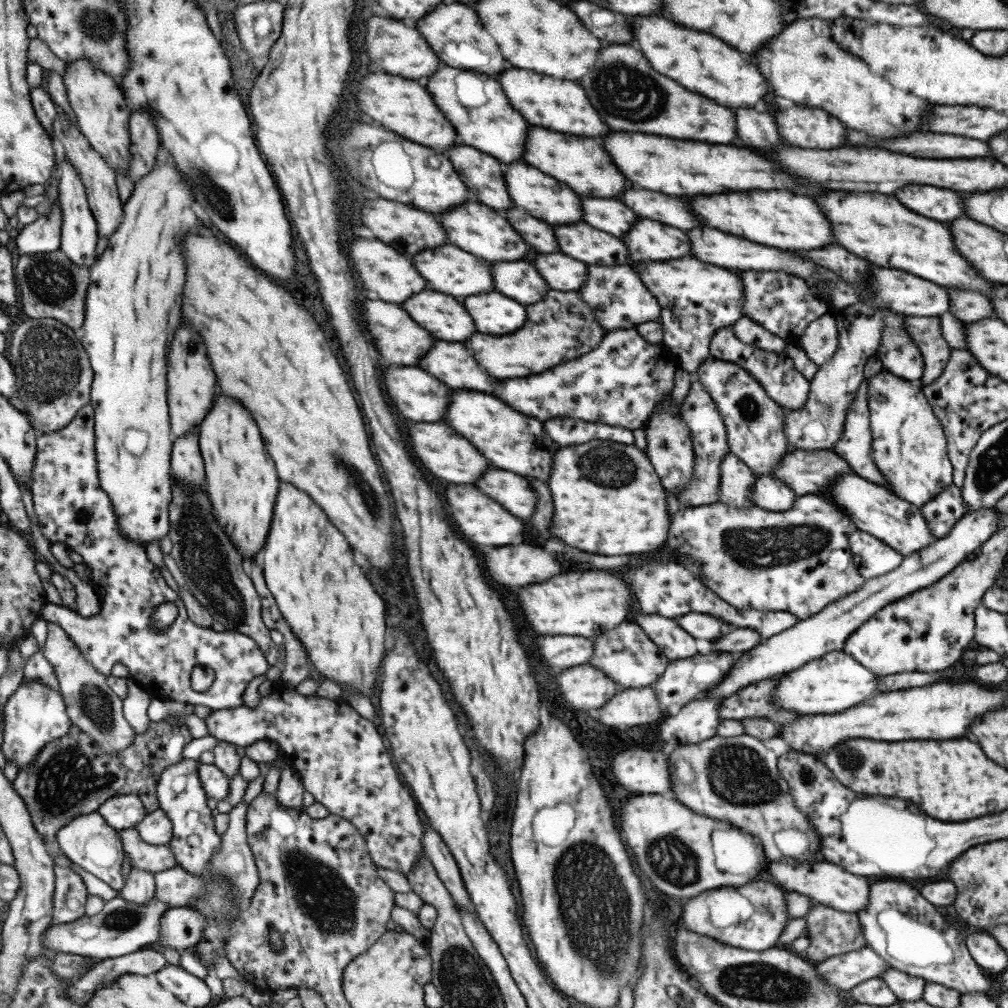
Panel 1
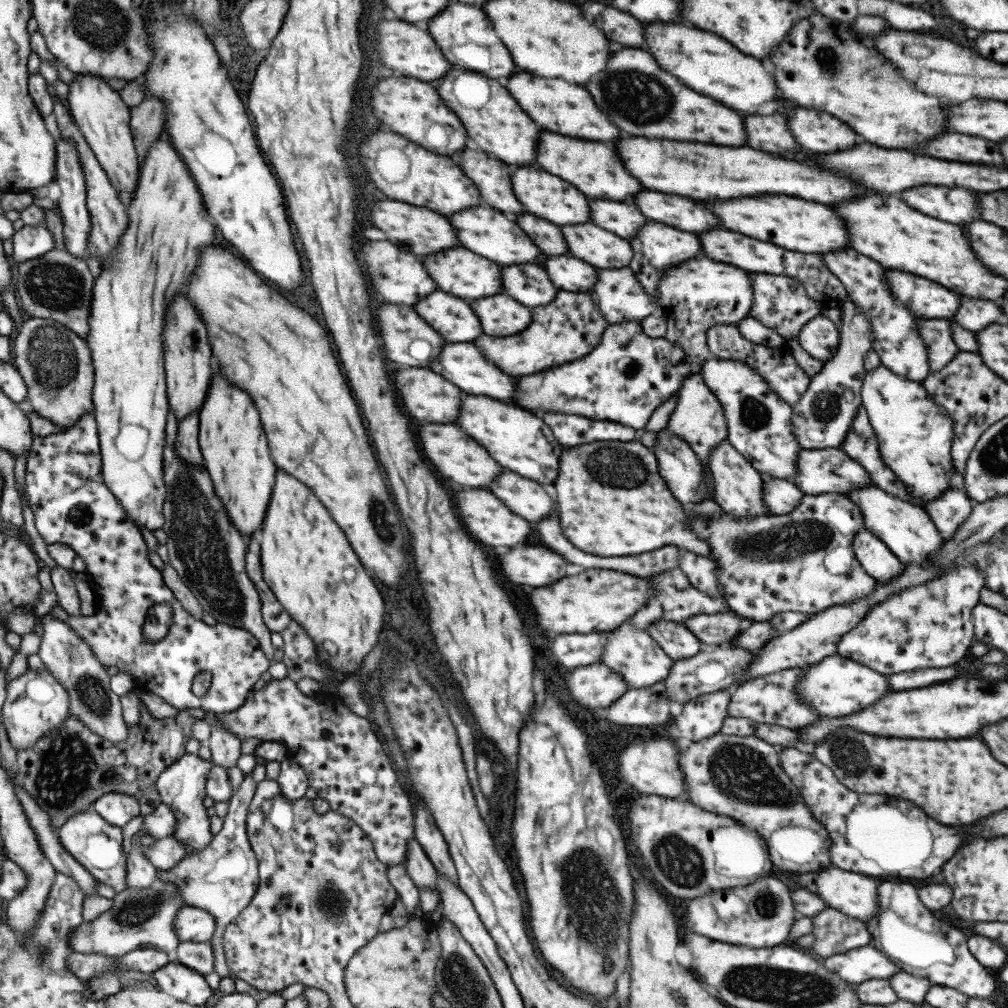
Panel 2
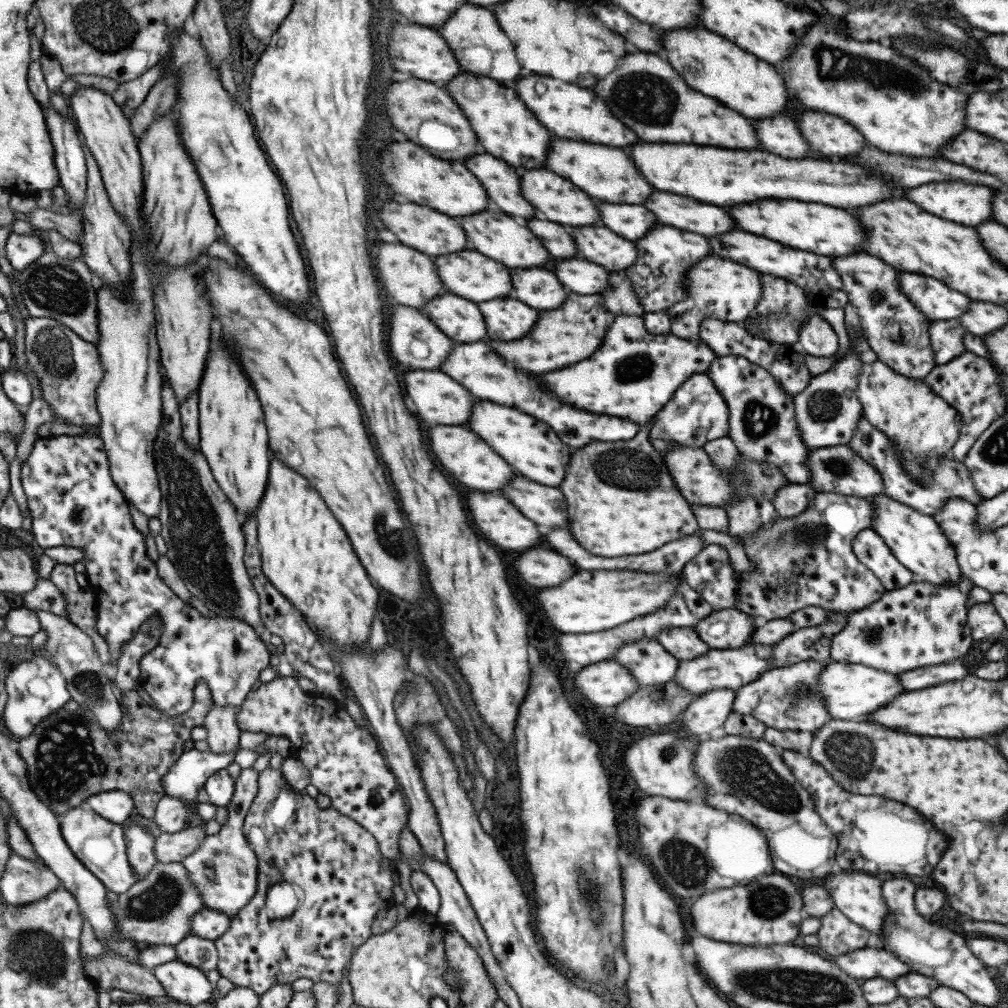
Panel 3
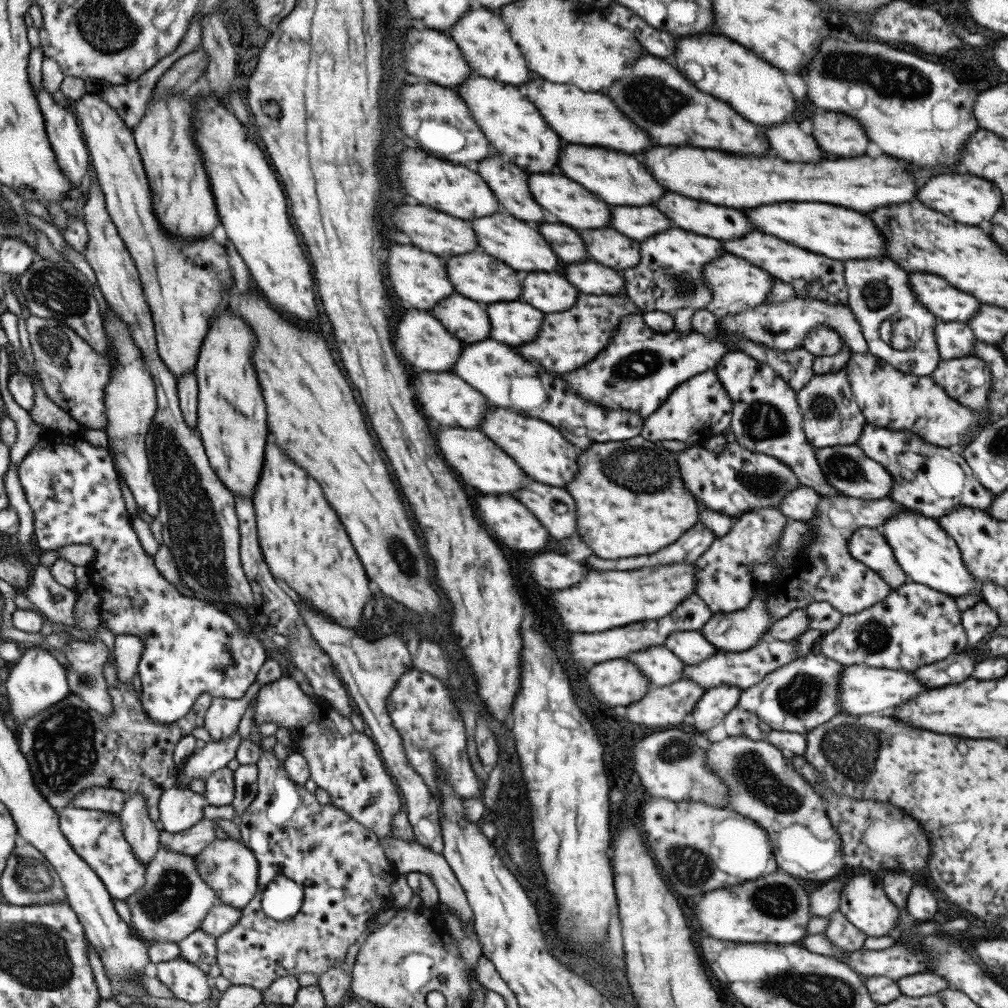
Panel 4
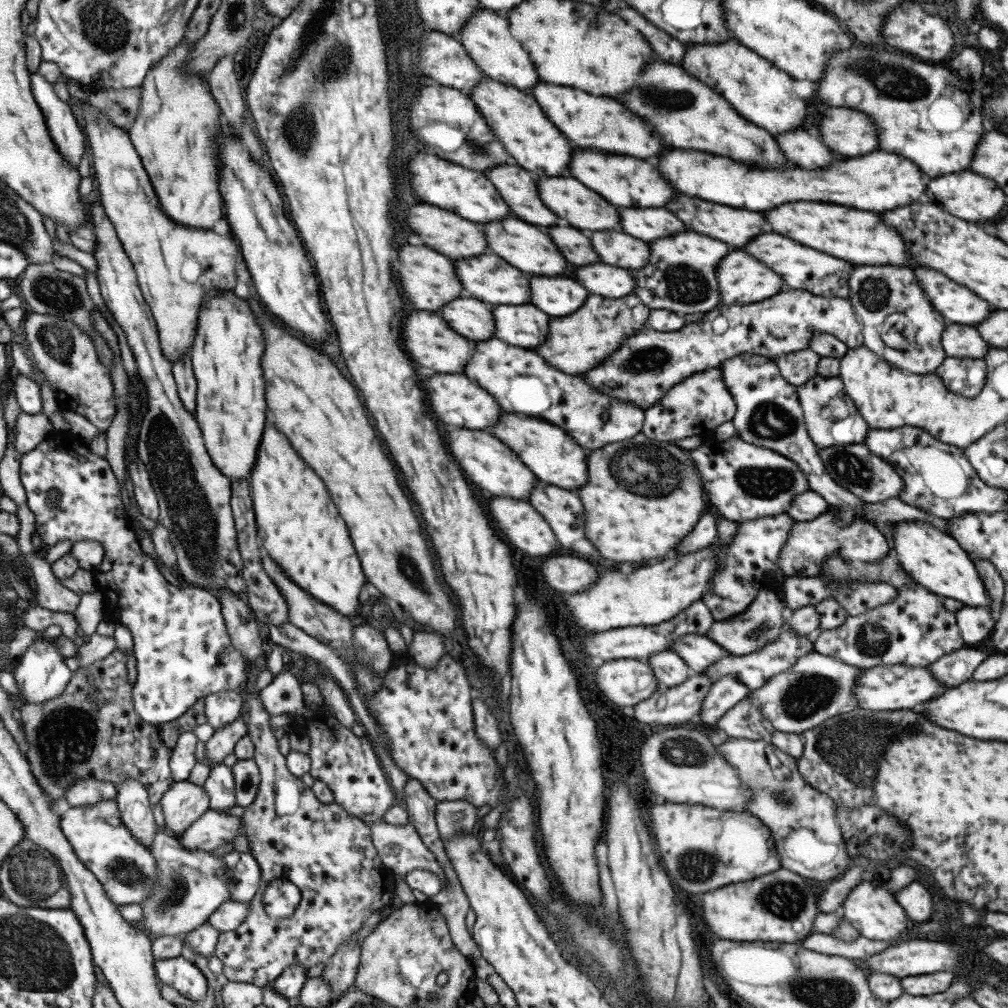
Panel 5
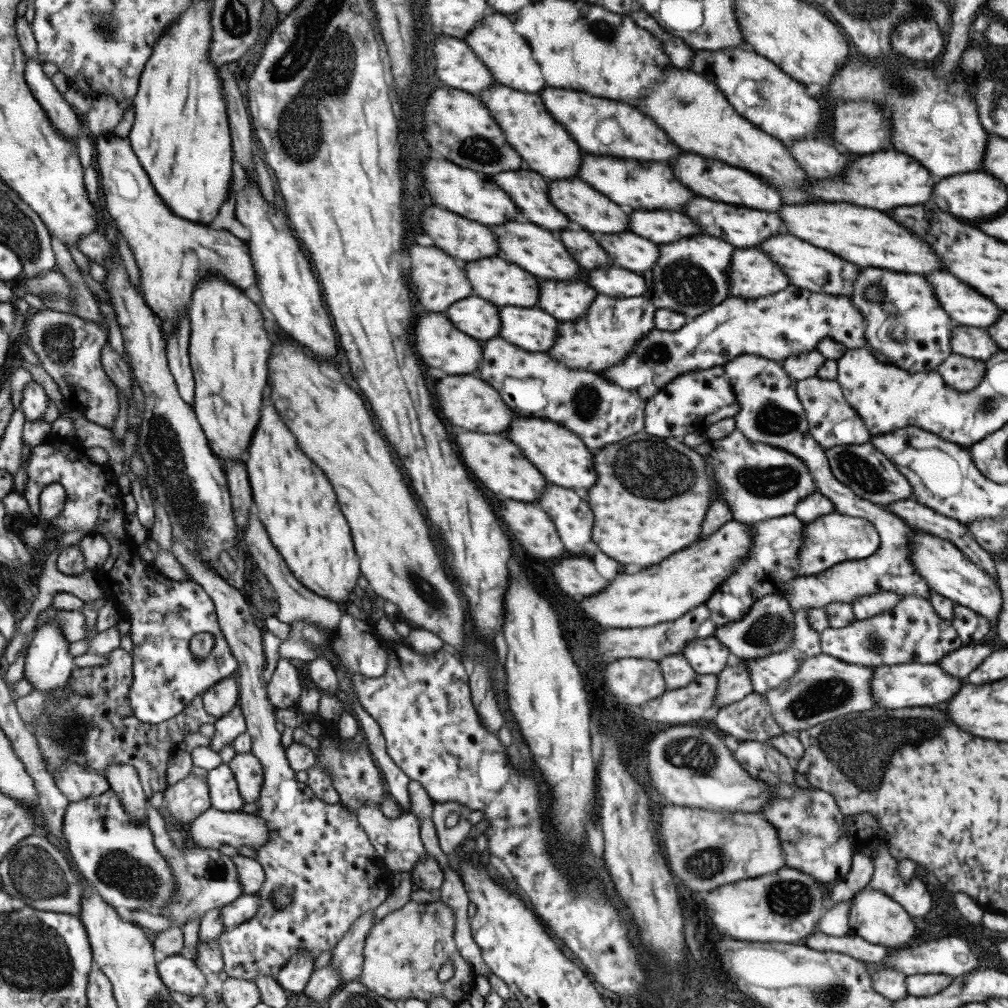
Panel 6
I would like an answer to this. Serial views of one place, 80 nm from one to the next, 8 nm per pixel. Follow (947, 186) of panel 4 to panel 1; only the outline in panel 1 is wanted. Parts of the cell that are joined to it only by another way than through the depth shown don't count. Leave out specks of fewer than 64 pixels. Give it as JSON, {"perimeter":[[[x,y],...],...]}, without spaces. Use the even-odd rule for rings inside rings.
{"perimeter":[[[903,186],[897,190],[895,198],[915,214],[925,214],[927,218],[949,222],[964,216],[961,193],[935,188],[935,186]]]}

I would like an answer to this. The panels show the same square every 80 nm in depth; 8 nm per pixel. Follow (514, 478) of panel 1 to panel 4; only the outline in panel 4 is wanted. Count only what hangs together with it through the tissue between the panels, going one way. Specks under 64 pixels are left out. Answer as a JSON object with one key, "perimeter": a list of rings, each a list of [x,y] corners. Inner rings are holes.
{"perimeter":[[[527,480],[527,484],[514,494],[553,538],[569,538],[575,532],[573,500],[565,490]]]}

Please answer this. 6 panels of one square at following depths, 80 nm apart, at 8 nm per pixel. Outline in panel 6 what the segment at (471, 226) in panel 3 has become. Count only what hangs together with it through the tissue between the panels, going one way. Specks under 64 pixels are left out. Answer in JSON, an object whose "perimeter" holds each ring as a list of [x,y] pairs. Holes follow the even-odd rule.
{"perimeter":[[[507,222],[501,226],[489,226],[489,230],[493,230],[497,248],[499,248],[499,256],[505,256],[505,260],[517,264],[519,268],[523,268],[529,274],[535,274],[539,278],[551,278],[551,280],[572,280],[575,274],[579,272],[579,266],[573,262],[573,258],[569,256],[569,252],[561,246],[559,240],[553,238],[551,232],[533,226],[533,224],[519,224],[519,222]]]}

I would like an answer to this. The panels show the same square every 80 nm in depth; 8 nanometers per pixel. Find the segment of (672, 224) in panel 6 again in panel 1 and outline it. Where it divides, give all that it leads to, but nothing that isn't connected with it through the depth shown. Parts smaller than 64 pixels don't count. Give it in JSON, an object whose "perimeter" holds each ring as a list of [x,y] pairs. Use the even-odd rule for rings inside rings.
{"perimeter":[[[583,198],[581,212],[583,212],[583,220],[589,226],[597,230],[605,230],[607,234],[613,236],[625,234],[631,228],[631,224],[637,220],[637,216],[631,210],[627,210],[621,202],[609,198]]]}

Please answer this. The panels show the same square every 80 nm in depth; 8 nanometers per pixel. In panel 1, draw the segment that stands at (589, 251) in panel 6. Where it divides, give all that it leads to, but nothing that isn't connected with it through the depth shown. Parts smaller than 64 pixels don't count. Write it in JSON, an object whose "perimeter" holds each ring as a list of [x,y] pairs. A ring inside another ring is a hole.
{"perimeter":[[[515,208],[505,210],[505,220],[515,228],[519,238],[527,246],[531,246],[535,252],[541,252],[541,254],[557,252],[557,242],[553,238],[551,228],[545,222],[535,220],[529,214],[525,214],[521,210],[515,210]]]}

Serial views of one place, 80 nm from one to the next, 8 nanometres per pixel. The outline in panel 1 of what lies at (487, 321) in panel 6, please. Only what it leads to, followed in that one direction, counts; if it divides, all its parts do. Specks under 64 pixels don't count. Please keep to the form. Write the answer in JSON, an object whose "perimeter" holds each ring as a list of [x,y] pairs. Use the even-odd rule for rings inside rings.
{"perimeter":[[[423,290],[407,298],[401,306],[413,322],[421,324],[437,340],[461,342],[475,332],[469,314],[451,296]]]}

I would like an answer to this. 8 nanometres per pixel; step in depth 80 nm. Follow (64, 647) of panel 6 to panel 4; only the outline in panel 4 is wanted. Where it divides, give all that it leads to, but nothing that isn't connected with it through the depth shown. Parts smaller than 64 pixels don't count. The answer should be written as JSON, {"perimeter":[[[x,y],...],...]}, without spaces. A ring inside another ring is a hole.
{"perimeter":[[[27,646],[22,648],[22,654],[14,667],[8,674],[8,679],[4,683],[6,695],[10,702],[10,712],[17,726],[22,728],[22,724],[30,717],[39,714],[45,708],[52,707],[55,702],[65,698],[70,692],[67,687],[67,672],[47,650],[41,646]]]}

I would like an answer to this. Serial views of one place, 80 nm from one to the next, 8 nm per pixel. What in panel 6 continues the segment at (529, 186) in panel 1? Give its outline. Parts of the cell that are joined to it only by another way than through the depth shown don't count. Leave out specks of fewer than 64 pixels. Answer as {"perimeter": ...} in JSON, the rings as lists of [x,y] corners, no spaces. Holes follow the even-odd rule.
{"perimeter":[[[569,178],[569,180],[553,180],[549,182],[549,202],[561,210],[571,222],[579,224],[581,228],[589,232],[603,232],[603,234],[615,234],[627,230],[627,216],[621,212],[621,208],[613,202],[609,202],[603,194],[595,192],[589,184]]]}

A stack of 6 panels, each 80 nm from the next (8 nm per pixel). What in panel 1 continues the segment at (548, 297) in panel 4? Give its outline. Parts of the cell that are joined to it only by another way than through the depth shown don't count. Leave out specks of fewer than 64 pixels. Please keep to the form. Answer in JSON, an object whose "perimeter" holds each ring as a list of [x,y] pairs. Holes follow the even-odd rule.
{"perimeter":[[[493,262],[493,288],[497,293],[521,304],[539,302],[549,290],[531,264],[525,262]]]}

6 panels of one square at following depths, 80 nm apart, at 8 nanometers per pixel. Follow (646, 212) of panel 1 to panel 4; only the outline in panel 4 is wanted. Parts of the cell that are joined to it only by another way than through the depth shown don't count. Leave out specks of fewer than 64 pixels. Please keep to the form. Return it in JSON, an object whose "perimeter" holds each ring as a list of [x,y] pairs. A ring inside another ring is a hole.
{"perimeter":[[[665,192],[657,202],[655,202],[655,208],[665,214],[677,228],[683,228],[683,230],[689,230],[689,232],[699,232],[703,236],[709,236],[709,238],[717,238],[717,240],[729,240],[729,238],[739,238],[741,234],[747,234],[751,232],[749,230],[749,222],[745,218],[743,212],[739,210],[729,210],[729,208],[723,208],[723,206],[711,206],[707,202],[697,202],[697,200],[689,200],[689,198],[683,198],[679,194],[671,194],[671,192]]]}

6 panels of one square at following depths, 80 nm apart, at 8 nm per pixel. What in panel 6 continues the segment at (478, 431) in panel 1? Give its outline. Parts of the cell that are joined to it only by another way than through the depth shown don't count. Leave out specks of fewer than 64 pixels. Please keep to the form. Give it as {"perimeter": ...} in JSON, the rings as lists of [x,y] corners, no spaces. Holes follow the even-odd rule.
{"perimeter":[[[515,418],[511,420],[505,436],[523,452],[523,456],[541,472],[541,476],[555,486],[571,490],[587,490],[595,482],[593,474],[593,450],[587,448],[581,439],[566,428],[553,422],[537,418]]]}

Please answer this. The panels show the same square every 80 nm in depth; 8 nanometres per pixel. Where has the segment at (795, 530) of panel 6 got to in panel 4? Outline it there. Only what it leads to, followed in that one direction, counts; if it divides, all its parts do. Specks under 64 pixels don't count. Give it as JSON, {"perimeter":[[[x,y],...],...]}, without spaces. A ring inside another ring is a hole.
{"perimeter":[[[753,509],[731,517],[731,528],[727,534],[717,538],[707,550],[694,560],[696,568],[696,585],[694,593],[709,607],[711,614],[729,614],[742,610],[753,598],[753,590],[759,582],[751,575],[748,565],[770,562],[772,546],[781,538],[788,517],[777,509]]]}

